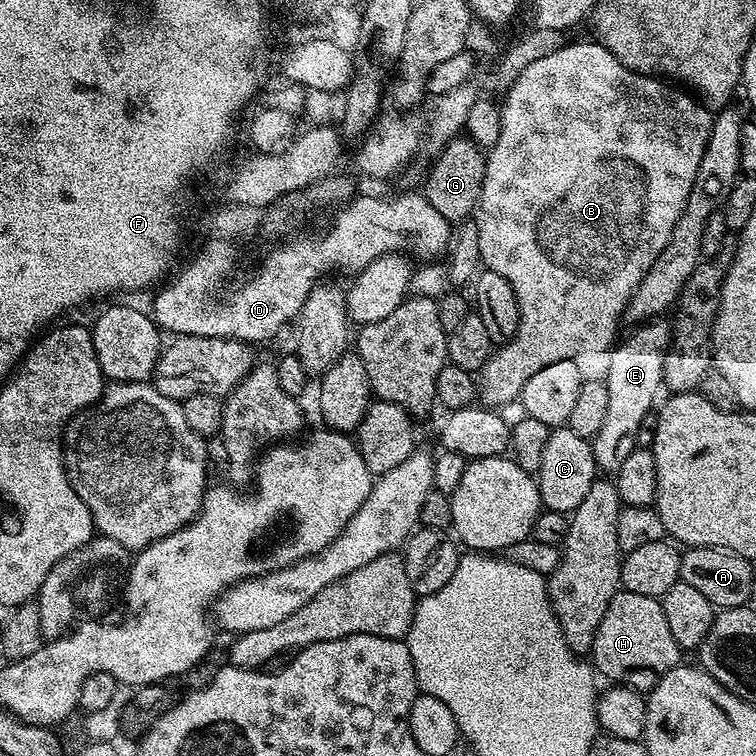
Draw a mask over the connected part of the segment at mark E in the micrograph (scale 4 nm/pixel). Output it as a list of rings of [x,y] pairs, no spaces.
[[[653,318],[633,328],[636,329],[632,336],[626,337],[624,344],[623,340],[617,343],[607,357],[606,383],[610,390],[610,402],[606,405],[602,430],[591,437],[596,467],[604,474],[615,474],[622,462],[626,462],[627,456],[636,449],[639,427],[642,426],[642,420],[653,411],[657,403],[656,395],[662,392],[664,383],[664,355],[672,342],[671,323],[664,318]]]

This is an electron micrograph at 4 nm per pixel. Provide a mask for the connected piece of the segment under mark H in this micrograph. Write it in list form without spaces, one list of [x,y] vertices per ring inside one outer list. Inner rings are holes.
[[[621,590],[606,606],[602,622],[598,622],[590,660],[603,679],[605,676],[613,685],[634,688],[644,694],[681,663],[680,656],[682,650],[674,642],[674,633],[666,623],[666,614],[662,614],[659,599]]]

